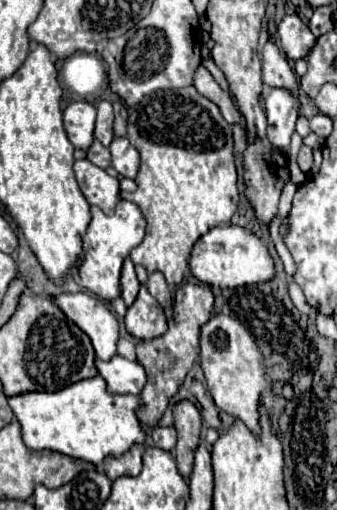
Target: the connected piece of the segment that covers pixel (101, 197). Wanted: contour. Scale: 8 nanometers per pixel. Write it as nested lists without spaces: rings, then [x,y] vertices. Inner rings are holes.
[[[87,158],[75,162],[75,176],[89,204],[99,206],[105,214],[113,214],[113,208],[119,200],[119,180],[109,176],[103,168],[95,166]]]

